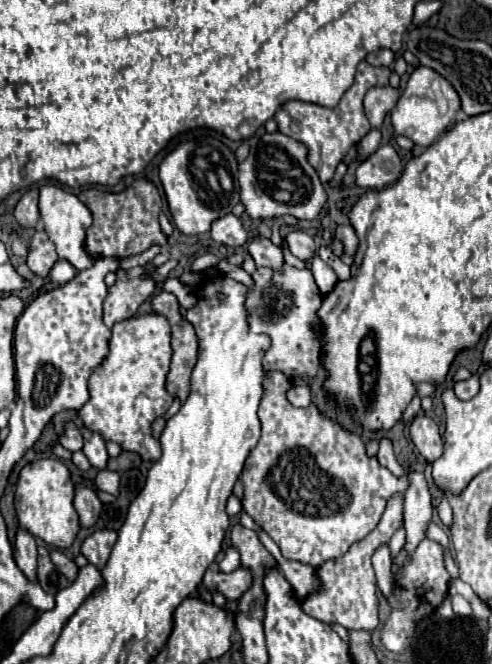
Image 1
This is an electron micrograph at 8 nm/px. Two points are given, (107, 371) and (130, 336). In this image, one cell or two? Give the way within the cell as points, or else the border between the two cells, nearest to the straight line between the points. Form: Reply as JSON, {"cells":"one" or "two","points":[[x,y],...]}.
{"cells":"one","points":[[110,367]]}

